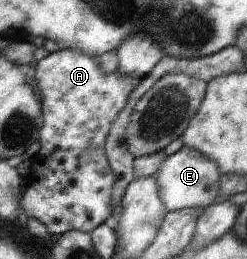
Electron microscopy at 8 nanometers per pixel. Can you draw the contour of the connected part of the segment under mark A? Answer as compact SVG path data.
M69 48L50 52L47 57L37 61L35 70L38 91L43 97L43 126L38 137L42 149L39 149L39 154L40 157L58 157L58 175L36 175L36 179L27 185L20 205L27 217L38 219L55 238L72 230L89 233L112 215L111 202L116 175L108 163L104 143L110 135L112 123L118 119L128 97L140 85L142 78L122 75L119 70L106 74L96 57Z

